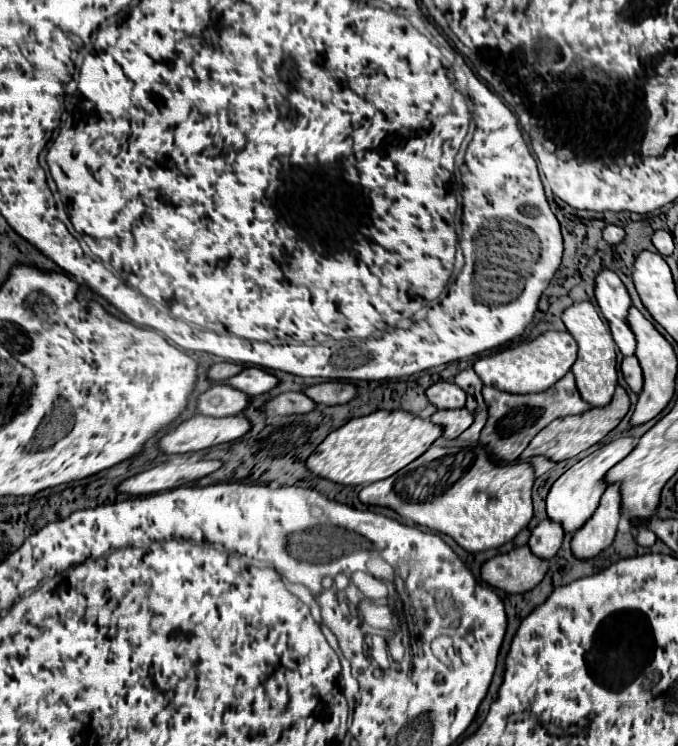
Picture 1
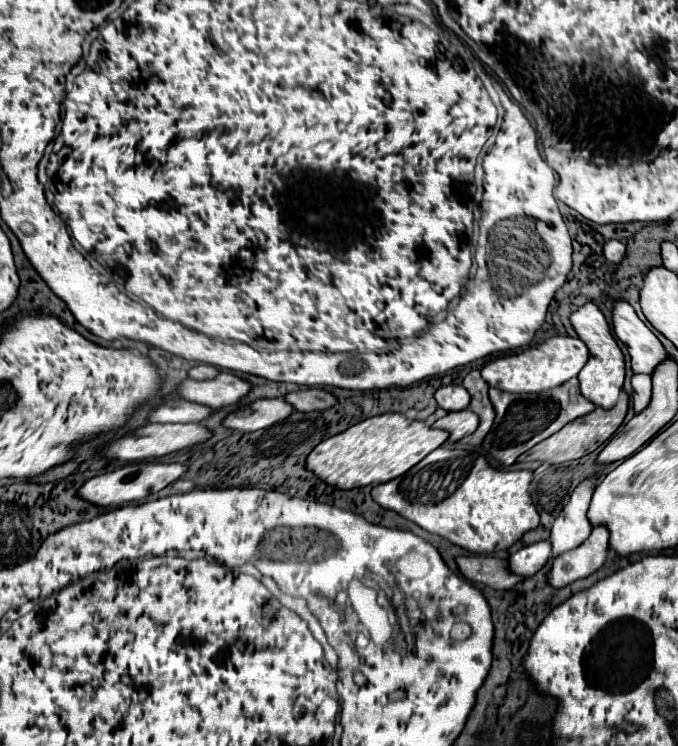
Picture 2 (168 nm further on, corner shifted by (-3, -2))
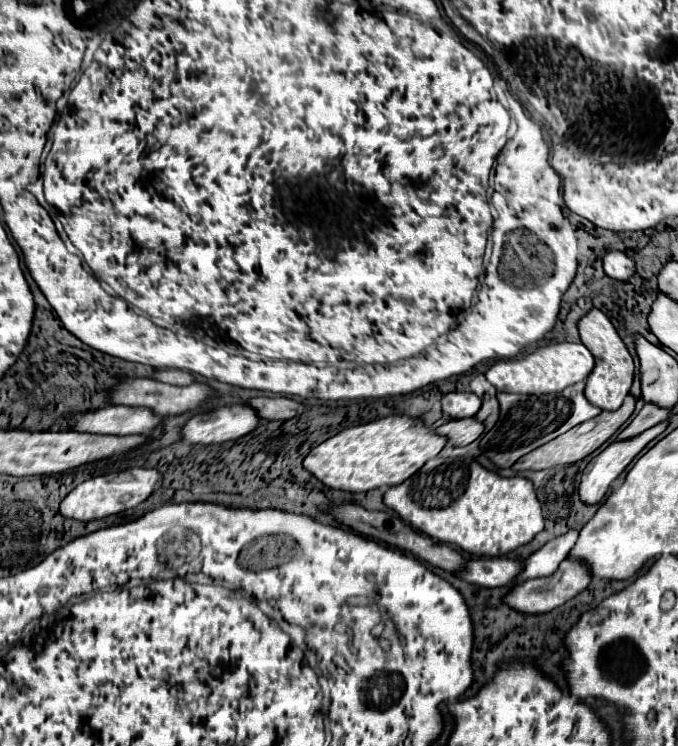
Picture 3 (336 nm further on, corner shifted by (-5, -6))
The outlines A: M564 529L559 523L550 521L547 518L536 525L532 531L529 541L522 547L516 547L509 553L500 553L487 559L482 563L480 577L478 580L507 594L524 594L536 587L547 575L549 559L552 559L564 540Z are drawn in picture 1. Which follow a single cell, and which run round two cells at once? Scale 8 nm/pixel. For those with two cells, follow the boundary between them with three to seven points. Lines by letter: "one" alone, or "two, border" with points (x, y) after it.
A: two, border (527, 543), (529, 550), (534, 555), (548, 560)

